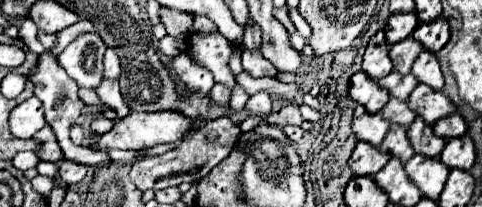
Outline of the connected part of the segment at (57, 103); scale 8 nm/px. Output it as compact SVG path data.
M43 53L41 57L39 57L39 63L37 63L37 69L33 71L33 75L31 75L31 81L35 83L35 95L39 97L39 101L43 103L43 109L45 109L45 121L51 125L51 129L55 131L55 135L57 135L57 141L59 141L59 145L61 145L61 149L63 149L63 153L65 153L65 159L71 159L71 161L75 161L75 163L89 163L89 165L97 165L97 167L101 167L101 165L107 165L111 159L109 159L109 155L107 155L104 151L94 151L87 147L82 147L77 145L73 145L73 141L71 141L71 137L69 137L69 129L71 129L71 125L75 125L75 121L79 119L79 115L81 115L81 109L83 109L83 101L79 99L79 95L77 95L77 83L55 63L55 57L51 57L49 53Z

